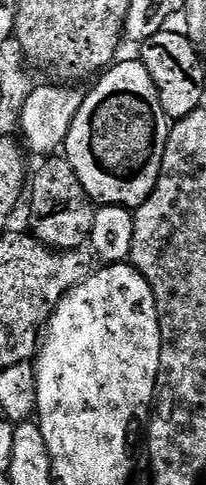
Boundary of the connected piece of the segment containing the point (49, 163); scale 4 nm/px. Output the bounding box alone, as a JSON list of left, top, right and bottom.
[31,154,95,250]

